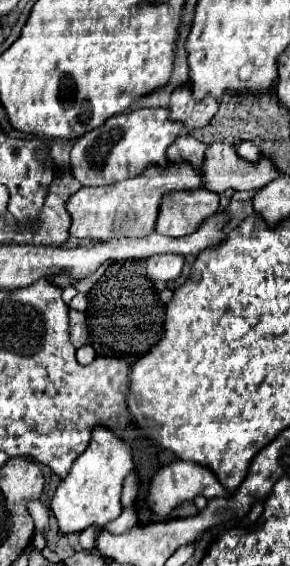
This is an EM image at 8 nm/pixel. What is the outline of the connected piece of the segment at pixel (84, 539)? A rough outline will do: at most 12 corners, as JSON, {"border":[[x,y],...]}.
{"border":[[96,527],[80,531],[76,539],[84,549],[96,547]]}

